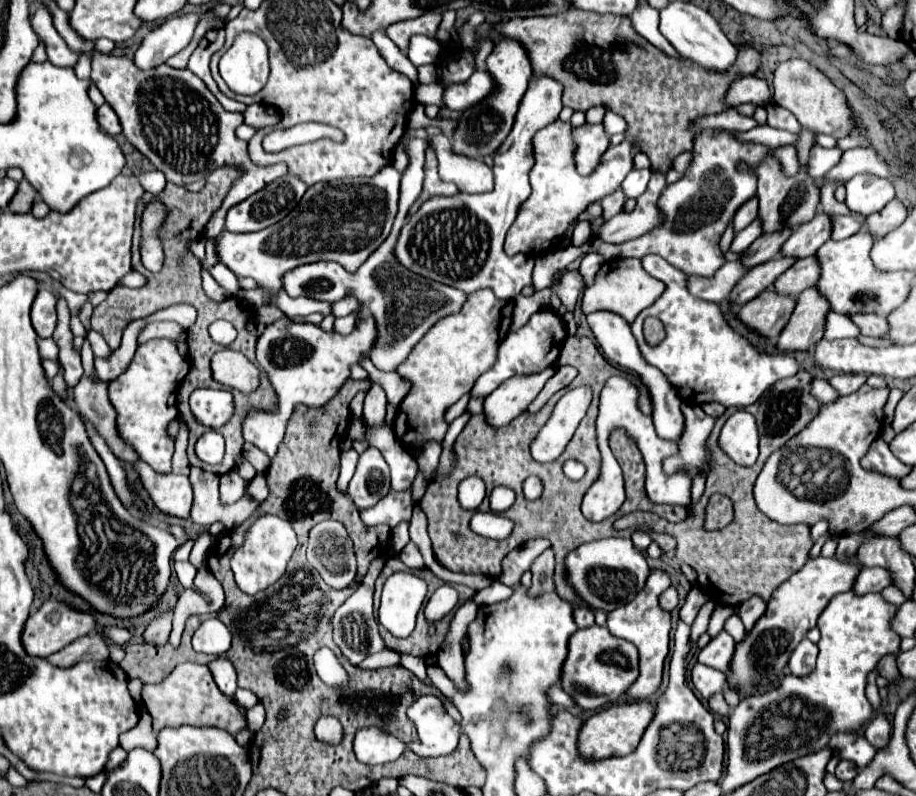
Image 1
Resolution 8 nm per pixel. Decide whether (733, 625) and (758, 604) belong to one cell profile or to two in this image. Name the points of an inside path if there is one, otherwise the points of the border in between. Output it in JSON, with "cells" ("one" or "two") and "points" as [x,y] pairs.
{"cells":"two","points":[[735,612],[736,615],[738,615],[738,617],[742,619],[742,623],[744,623],[744,627],[746,627],[747,633]]}

